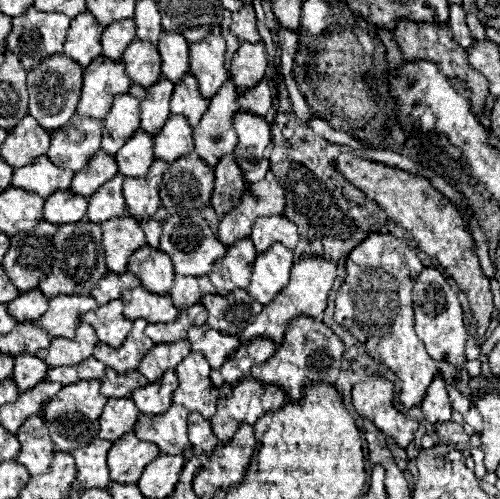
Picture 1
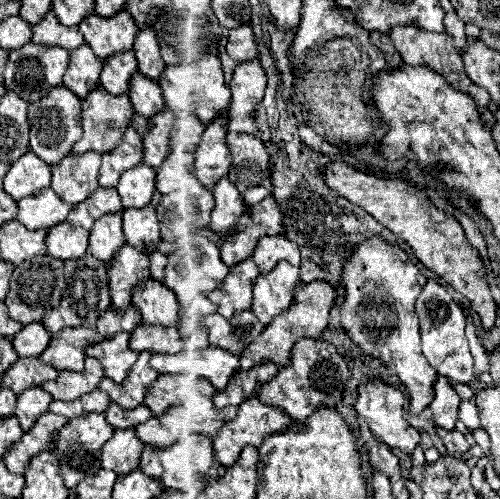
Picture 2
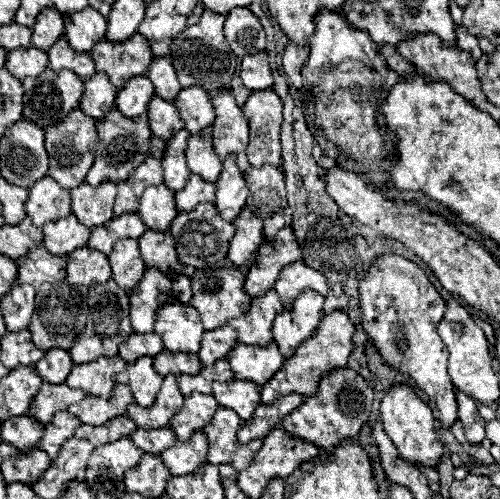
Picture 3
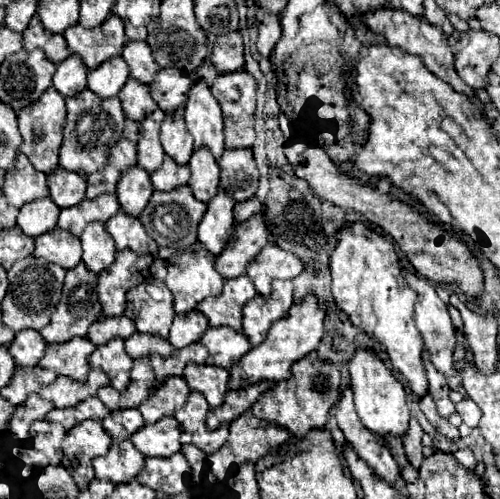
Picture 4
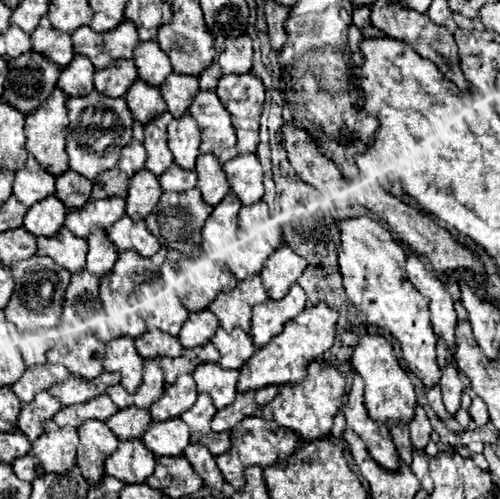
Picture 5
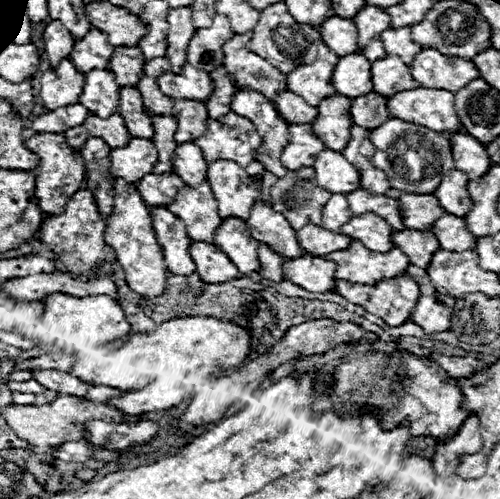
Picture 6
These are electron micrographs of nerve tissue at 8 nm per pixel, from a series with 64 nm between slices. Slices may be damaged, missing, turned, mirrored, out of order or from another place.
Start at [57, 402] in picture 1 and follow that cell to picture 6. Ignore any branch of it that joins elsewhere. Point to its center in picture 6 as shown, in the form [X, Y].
[124, 28]

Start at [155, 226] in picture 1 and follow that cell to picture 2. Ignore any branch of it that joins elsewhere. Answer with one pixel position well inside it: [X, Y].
[157, 260]

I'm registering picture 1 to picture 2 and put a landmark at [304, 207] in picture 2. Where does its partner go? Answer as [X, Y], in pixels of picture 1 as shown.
[303, 190]

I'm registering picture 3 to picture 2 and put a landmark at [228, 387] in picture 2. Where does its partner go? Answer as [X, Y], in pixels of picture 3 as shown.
[253, 414]

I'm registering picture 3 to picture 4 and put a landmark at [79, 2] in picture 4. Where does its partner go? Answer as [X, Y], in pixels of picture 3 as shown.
[105, 24]

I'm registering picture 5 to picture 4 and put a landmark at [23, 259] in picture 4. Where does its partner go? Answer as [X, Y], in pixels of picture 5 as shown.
[28, 256]

